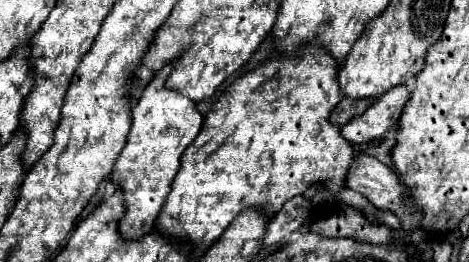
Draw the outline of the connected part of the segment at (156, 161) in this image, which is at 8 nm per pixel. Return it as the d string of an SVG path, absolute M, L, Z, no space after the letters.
M170 67L160 69L154 79L142 89L138 103L132 107L132 127L122 153L110 173L110 181L124 197L124 213L118 221L118 231L124 239L140 239L150 233L154 217L162 201L170 193L170 185L180 167L180 155L200 131L202 115L194 101L164 87Z

